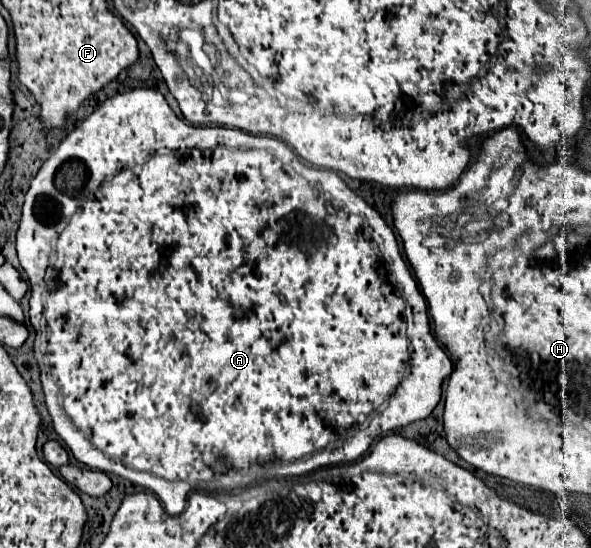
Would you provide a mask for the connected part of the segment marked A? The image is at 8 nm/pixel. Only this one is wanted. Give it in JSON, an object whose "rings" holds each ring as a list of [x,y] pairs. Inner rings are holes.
{"rings":[[[132,89],[106,99],[60,143],[60,147],[48,157],[48,161],[40,167],[38,175],[30,183],[26,201],[22,205],[20,227],[16,233],[16,249],[20,265],[26,271],[30,283],[30,323],[36,331],[34,357],[40,365],[46,407],[52,417],[54,431],[60,435],[66,447],[70,447],[72,455],[80,463],[104,473],[114,473],[132,481],[134,485],[142,485],[154,491],[170,515],[182,513],[186,495],[192,489],[234,491],[252,483],[260,483],[260,479],[302,475],[312,469],[338,463],[346,463],[342,465],[342,473],[346,473],[346,477],[358,477],[358,473],[398,473],[400,461],[402,457],[406,457],[406,445],[408,451],[412,451],[412,445],[416,443],[412,439],[404,439],[402,435],[382,437],[362,461],[356,459],[360,459],[368,451],[378,435],[430,417],[440,401],[442,381],[452,373],[454,363],[432,335],[424,297],[412,271],[398,251],[392,229],[384,223],[374,207],[368,205],[344,183],[337,172],[308,163],[292,147],[272,135],[250,135],[246,131],[236,131],[230,127],[196,127],[184,123],[174,115],[164,95],[154,89]],[[158,145],[166,145],[166,151],[158,153]],[[52,251],[54,269],[58,270],[55,278],[50,261]],[[408,337],[412,345],[412,359],[408,351]],[[408,365],[412,365],[412,371],[406,379],[402,379]],[[266,457],[274,457],[274,461],[282,461],[282,465],[262,467],[258,473],[258,481],[254,481],[256,477],[246,479],[242,471],[236,471],[250,469],[250,465],[258,465],[258,461],[266,461]]]}

